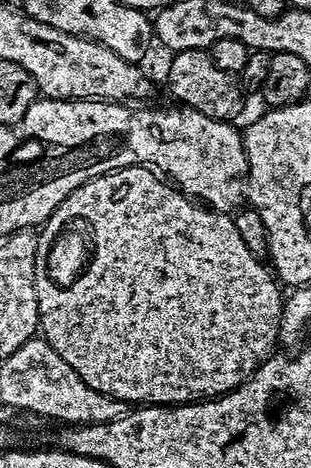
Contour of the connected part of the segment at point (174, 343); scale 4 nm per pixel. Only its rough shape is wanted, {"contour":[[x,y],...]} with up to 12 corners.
{"contour":[[145,164],[81,186],[40,333],[91,388],[196,402],[274,353],[282,287]]}

